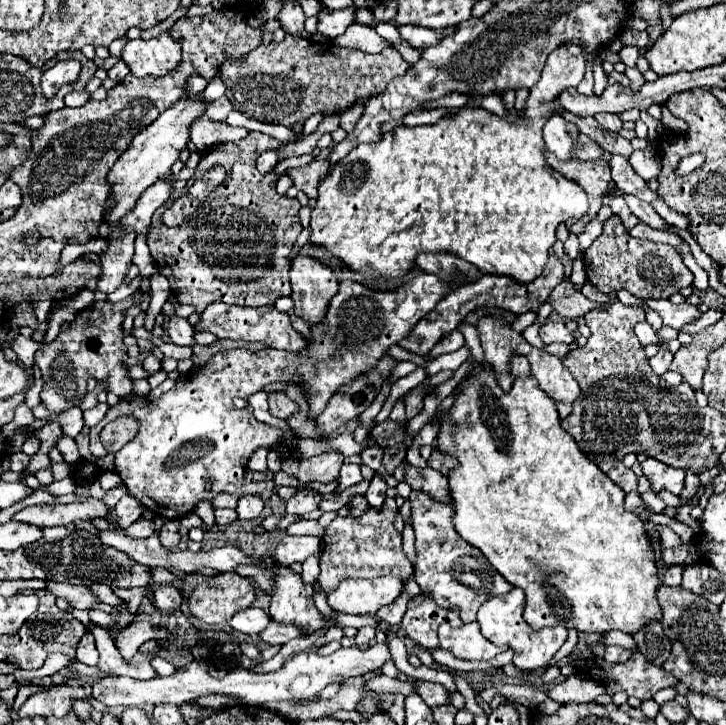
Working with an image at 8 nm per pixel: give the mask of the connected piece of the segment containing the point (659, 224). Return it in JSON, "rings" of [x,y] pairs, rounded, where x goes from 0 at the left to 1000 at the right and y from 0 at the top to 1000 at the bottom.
{"rings":[[[860,269],[860,274],[862,274],[868,291],[871,291],[884,308],[895,310],[898,316],[909,316],[909,319],[920,319],[920,316],[923,316],[923,310],[895,286],[895,280],[887,280],[887,277],[876,274],[873,269]]]}

